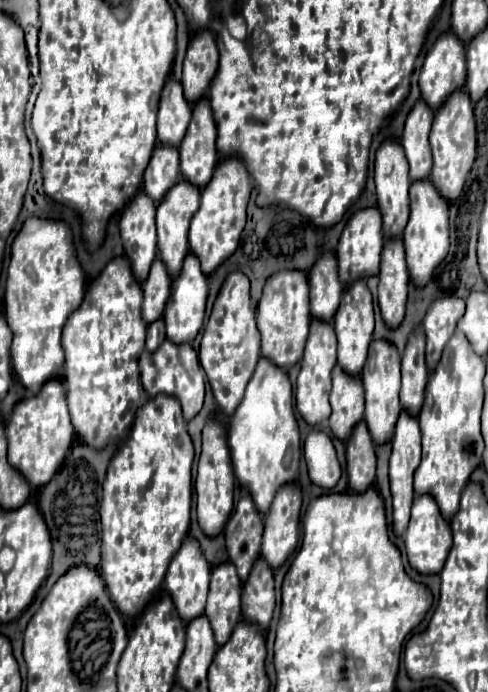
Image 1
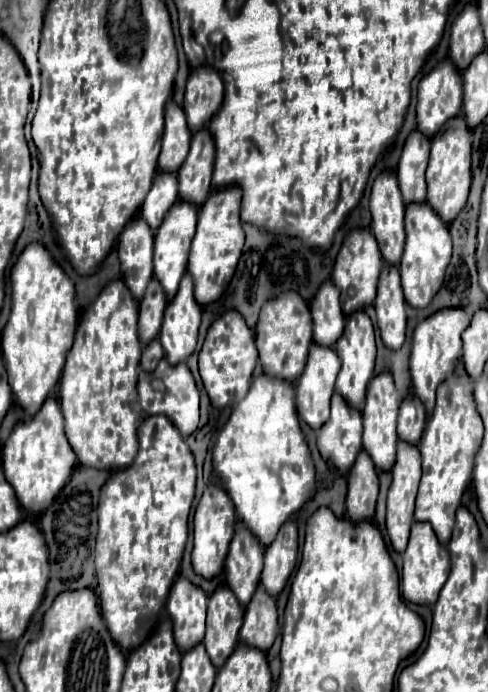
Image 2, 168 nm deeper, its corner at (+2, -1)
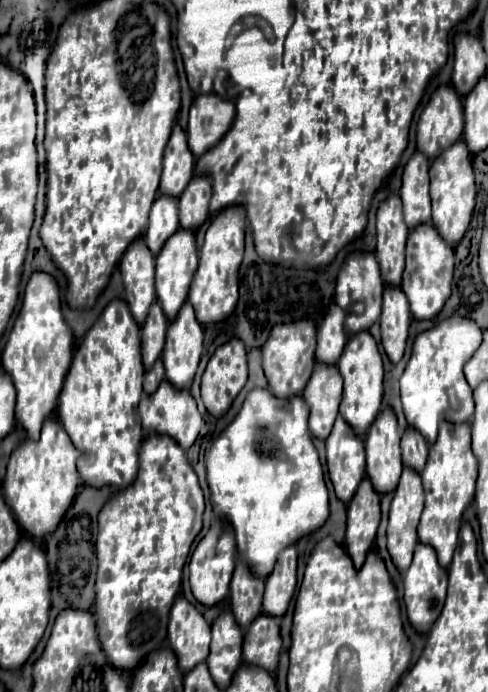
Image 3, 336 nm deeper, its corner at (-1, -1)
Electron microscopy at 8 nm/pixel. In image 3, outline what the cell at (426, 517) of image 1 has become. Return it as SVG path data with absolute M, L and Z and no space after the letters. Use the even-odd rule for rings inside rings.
M418 542L418 546L414 550L414 560L404 574L404 604L406 604L408 620L418 632L426 634L430 630L432 622L440 616L440 610L444 606L446 588L448 588L448 570L438 564L436 550L430 544Z

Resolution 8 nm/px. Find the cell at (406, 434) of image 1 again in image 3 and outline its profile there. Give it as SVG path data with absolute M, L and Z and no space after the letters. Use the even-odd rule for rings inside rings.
M404 466L398 488L394 490L388 524L388 552L404 574L412 562L412 552L418 542L416 526L424 508L422 480L416 470Z

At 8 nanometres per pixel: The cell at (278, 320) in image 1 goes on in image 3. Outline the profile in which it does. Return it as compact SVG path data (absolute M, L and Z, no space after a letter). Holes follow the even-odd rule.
M294 320L288 324L276 324L270 330L266 344L262 346L262 368L268 378L268 388L278 398L290 398L302 394L308 378L314 368L314 350L316 350L316 326L312 320Z

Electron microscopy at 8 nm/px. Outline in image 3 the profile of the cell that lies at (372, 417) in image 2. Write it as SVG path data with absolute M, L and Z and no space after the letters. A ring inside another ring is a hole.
M384 406L372 426L366 432L364 438L366 446L366 476L372 480L376 492L392 492L396 488L396 482L400 480L402 470L402 456L400 456L400 432L398 432L398 420L392 406Z

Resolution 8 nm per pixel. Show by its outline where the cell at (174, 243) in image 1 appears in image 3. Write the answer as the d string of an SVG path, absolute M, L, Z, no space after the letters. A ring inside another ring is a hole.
M178 228L162 246L160 254L156 256L156 298L168 316L168 320L176 318L176 310L186 302L188 288L192 282L192 276L198 268L198 250L196 250L196 238L192 230Z

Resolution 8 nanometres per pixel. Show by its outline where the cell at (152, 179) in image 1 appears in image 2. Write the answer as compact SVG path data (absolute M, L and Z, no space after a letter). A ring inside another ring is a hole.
M157 172L153 186L141 206L141 216L153 232L161 226L169 208L177 202L177 178L169 172Z

